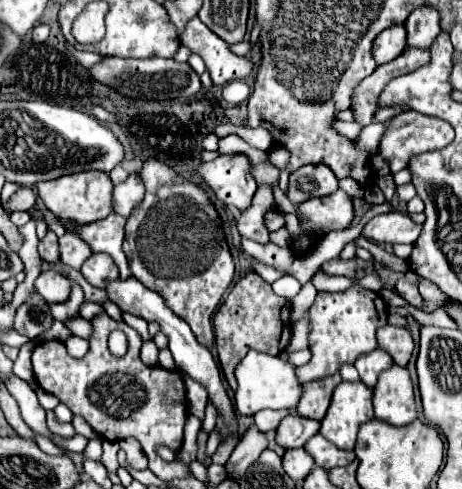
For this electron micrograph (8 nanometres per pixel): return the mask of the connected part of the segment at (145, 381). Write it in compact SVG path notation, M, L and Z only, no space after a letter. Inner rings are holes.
M106 313L92 319L94 335L90 337L90 351L82 359L68 355L62 341L42 341L32 353L32 367L36 383L56 395L72 413L82 415L92 429L108 441L120 441L126 437L136 437L148 463L158 459L154 453L156 445L166 445L172 451L182 447L182 431L186 423L186 387L178 371L168 371L164 367L148 367L140 361L142 337L126 323L110 319ZM120 329L128 337L128 351L116 357L108 349L108 335ZM174 379L176 379L176 403L174 403ZM176 405L176 411L174 411Z

